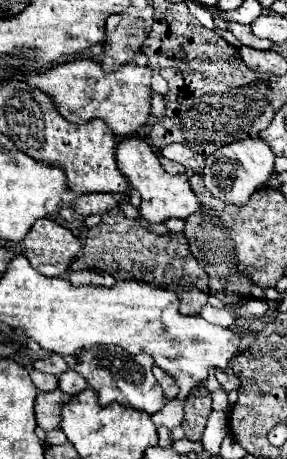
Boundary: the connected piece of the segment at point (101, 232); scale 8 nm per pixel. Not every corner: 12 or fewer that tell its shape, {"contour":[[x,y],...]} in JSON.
{"contour":[[120,208],[87,230],[86,268],[176,292],[199,314],[208,276],[186,236],[158,236]]}

